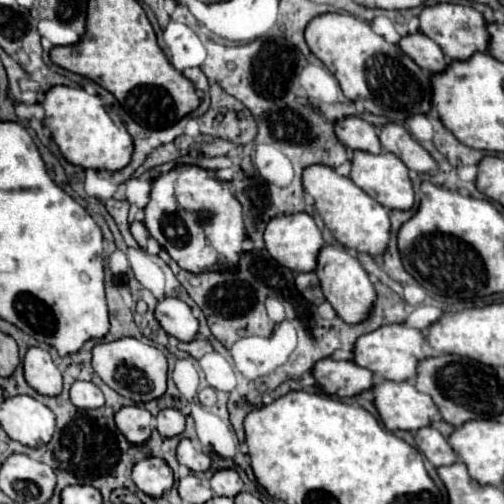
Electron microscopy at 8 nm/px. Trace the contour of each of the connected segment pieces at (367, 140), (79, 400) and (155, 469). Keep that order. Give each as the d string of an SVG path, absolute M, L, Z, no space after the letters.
M356 116L344 118L342 122L338 122L338 126L334 126L334 130L338 130L338 140L346 148L362 150L362 152L370 152L370 154L382 152L378 130L362 118L356 118Z
M76 380L70 388L70 400L84 410L90 408L98 408L104 404L104 394L100 392L100 388L94 382L88 380Z
M144 458L138 460L132 468L134 484L150 496L162 496L174 484L174 476L170 466L162 458Z

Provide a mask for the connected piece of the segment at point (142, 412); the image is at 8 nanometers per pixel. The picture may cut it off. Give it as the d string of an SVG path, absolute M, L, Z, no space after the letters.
M136 404L136 406L124 406L118 410L116 426L128 438L128 442L138 444L150 438L150 432L156 424L152 414L142 404Z

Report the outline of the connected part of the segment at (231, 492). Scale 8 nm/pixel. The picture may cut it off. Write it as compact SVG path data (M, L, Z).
M224 468L224 470L218 470L210 478L210 486L212 486L216 496L236 496L238 492L242 492L244 482L242 482L242 478L238 476L236 470Z

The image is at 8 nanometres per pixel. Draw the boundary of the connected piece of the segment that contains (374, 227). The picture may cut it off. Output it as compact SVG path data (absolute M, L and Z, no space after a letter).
M310 166L304 174L304 190L314 198L314 206L324 226L338 238L338 242L352 252L368 256L382 256L390 242L390 210L374 202L364 190L360 190L350 178L344 178L328 166Z

